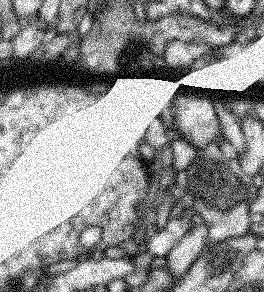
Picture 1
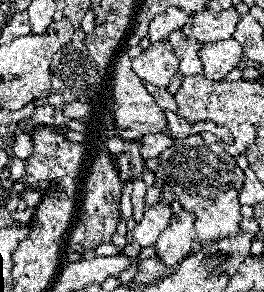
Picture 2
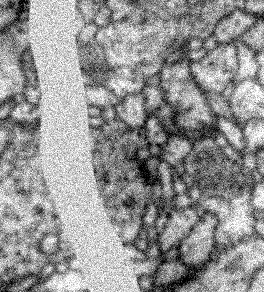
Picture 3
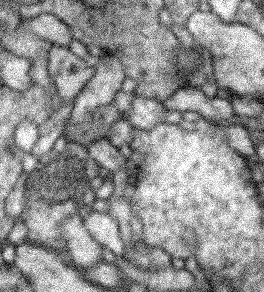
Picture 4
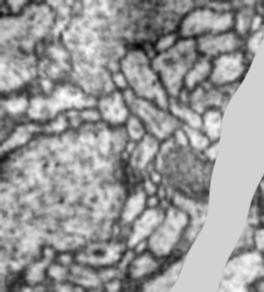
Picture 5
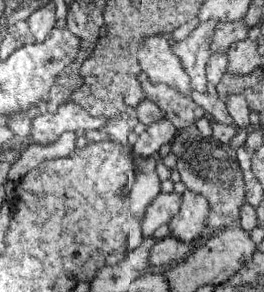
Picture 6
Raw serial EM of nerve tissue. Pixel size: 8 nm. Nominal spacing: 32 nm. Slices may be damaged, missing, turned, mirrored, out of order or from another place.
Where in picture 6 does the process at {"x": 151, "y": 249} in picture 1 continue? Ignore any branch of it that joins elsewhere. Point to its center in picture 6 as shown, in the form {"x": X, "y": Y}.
{"x": 166, "y": 205}

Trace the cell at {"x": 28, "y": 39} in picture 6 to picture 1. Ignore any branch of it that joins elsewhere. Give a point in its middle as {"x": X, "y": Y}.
{"x": 1, "y": 51}

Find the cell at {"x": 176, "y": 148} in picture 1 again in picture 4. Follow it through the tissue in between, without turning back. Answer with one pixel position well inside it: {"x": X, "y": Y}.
{"x": 101, "y": 151}

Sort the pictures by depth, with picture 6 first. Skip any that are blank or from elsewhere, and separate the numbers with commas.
6, 5, 4, 3, 2, 1

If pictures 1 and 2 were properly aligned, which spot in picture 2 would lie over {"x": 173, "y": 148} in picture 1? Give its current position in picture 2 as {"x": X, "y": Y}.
{"x": 144, "y": 140}

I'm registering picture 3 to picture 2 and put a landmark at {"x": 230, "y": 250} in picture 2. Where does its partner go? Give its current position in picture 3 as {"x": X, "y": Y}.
{"x": 248, "y": 253}

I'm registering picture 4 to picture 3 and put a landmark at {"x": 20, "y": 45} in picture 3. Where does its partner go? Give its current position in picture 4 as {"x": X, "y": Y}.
{"x": 212, "y": 38}

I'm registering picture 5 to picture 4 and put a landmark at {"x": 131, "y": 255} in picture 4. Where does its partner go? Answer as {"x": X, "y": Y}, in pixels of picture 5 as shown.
{"x": 118, "y": 250}

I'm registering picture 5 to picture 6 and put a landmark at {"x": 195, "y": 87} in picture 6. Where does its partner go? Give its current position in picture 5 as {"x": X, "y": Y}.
{"x": 171, "y": 98}

